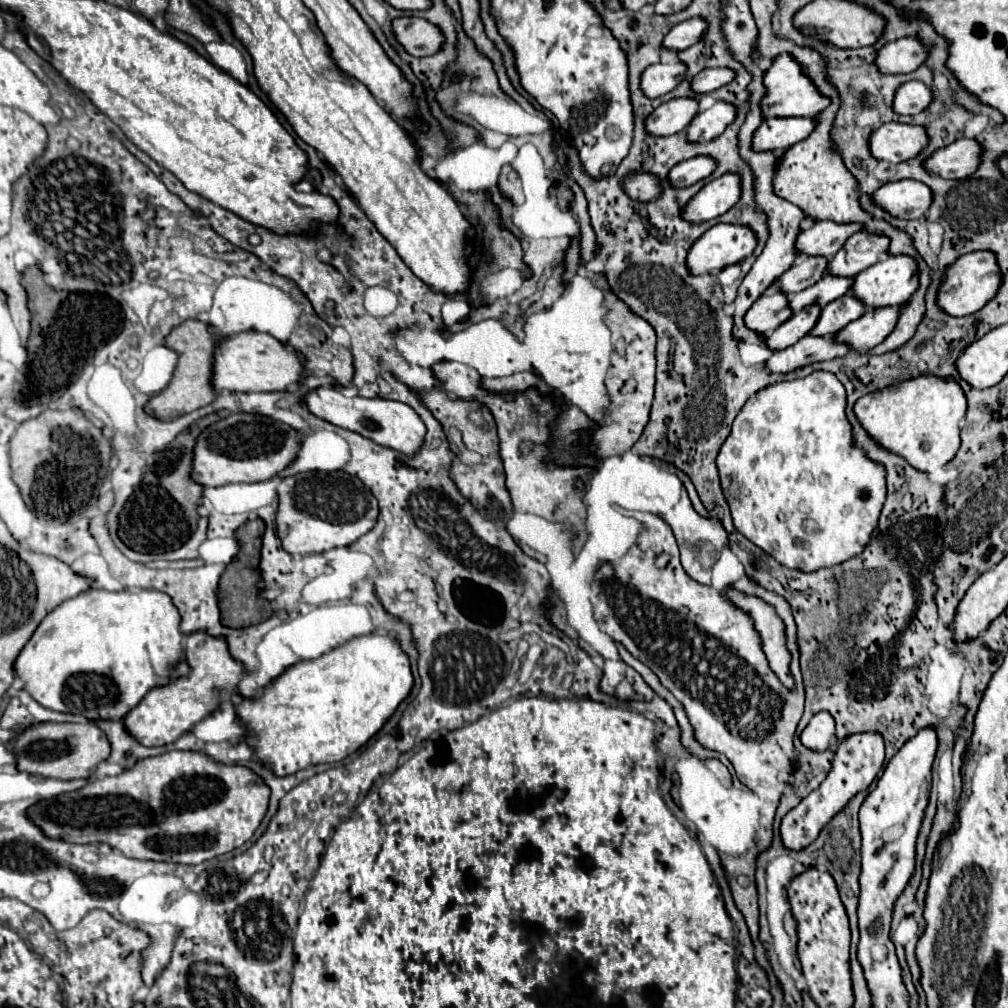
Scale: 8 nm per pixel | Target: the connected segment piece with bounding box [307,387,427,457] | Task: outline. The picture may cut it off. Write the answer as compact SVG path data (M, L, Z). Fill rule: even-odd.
M319 387L307 395L307 407L317 417L321 417L337 427L355 431L355 433L375 441L377 445L395 449L407 457L413 457L423 447L423 441L425 441L427 427L423 425L423 419L409 405L399 403L399 401L367 399L361 395L345 397L335 387Z

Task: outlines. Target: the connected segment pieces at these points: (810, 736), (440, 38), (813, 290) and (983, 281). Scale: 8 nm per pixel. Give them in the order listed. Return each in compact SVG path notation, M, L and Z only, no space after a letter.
M817 713L801 733L801 743L813 751L825 751L835 735L835 721L829 713Z
M401 17L393 21L393 29L397 35L397 41L407 49L407 53L415 57L435 55L445 45L443 31L429 23L427 19L419 17Z
M825 273L823 279L817 281L815 285L791 295L789 305L795 313L807 305L813 305L813 303L819 303L821 307L825 307L827 303L831 303L831 301L843 297L847 291L851 291L853 281L855 281L853 277L837 277L837 275Z
M973 251L967 253L963 257L959 257L945 273L945 281L941 283L939 289L939 297L937 303L943 311L947 311L953 317L963 317L963 315L971 315L977 313L979 309L983 309L999 291L1003 281L999 263L997 263L997 255L991 251Z

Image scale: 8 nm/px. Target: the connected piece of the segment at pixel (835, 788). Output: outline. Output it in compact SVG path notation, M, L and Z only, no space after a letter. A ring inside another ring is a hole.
M867 731L867 733L851 733L847 735L837 751L835 751L835 759L833 759L833 767L827 773L827 777L823 779L823 783L811 791L795 809L791 809L791 819L795 821L795 825L789 825L789 813L783 817L781 821L781 837L785 847L789 849L803 849L807 847L811 841L815 841L815 837L821 833L821 829L861 791L865 791L877 777L877 773L881 771L885 761L885 743L883 737L875 731Z

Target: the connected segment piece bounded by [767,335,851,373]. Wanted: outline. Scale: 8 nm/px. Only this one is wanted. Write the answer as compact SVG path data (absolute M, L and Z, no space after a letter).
M805 335L795 345L775 351L771 355L771 359L767 361L767 369L773 373L787 373L787 371L805 367L815 361L845 357L849 353L849 349L851 347L847 343L837 343L833 337Z

